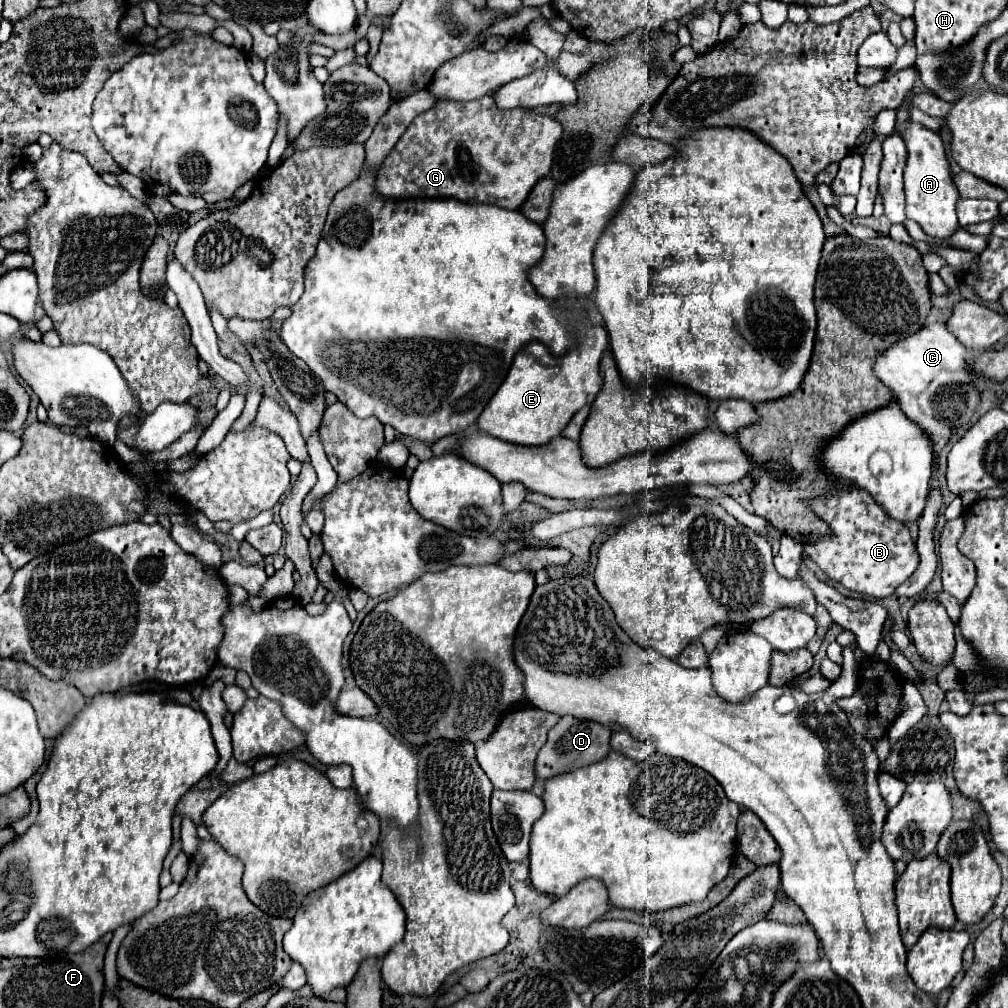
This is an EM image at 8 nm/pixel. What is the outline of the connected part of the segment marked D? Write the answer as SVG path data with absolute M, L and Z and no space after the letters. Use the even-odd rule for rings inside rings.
M560 717L560 721L548 731L548 741L536 757L536 777L546 781L550 777L574 771L578 767L602 761L610 753L610 727L594 721L580 721L574 717Z

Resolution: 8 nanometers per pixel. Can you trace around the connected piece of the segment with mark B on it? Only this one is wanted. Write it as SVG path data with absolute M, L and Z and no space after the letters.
M850 485L842 491L842 495L816 499L812 509L832 527L834 535L814 545L806 545L804 553L844 587L870 597L890 597L896 587L914 573L920 559L908 527L890 519L874 503L870 493Z

